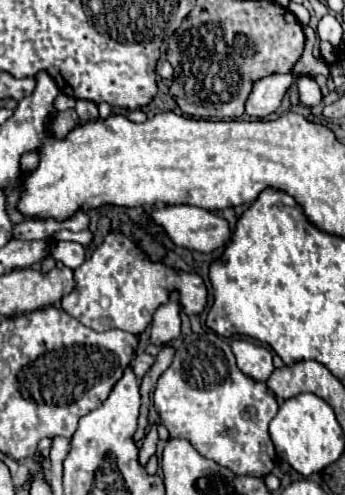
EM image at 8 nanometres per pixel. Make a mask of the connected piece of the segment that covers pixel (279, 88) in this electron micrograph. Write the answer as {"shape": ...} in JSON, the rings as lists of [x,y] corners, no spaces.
{"shape":[[[270,75],[256,81],[246,101],[246,113],[256,119],[274,113],[280,107],[280,101],[288,91],[290,83],[292,83],[292,75]]]}

